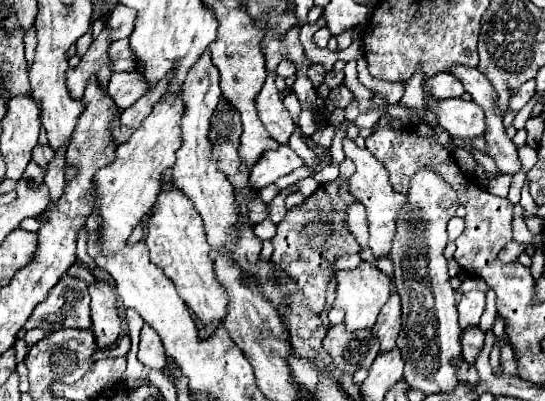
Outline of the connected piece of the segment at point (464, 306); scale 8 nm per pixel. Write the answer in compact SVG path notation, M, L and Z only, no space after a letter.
M472 290L462 294L458 302L458 314L460 314L460 328L464 330L466 326L478 326L478 320L484 312L484 292Z

